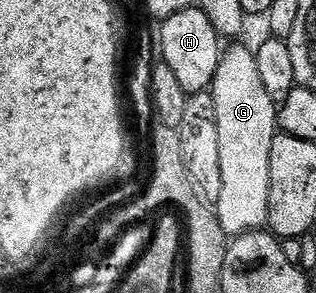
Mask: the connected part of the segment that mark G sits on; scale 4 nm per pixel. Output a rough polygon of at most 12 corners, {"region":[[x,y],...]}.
{"region":[[224,48],[212,85],[229,237],[269,221],[279,134],[250,48]]}

